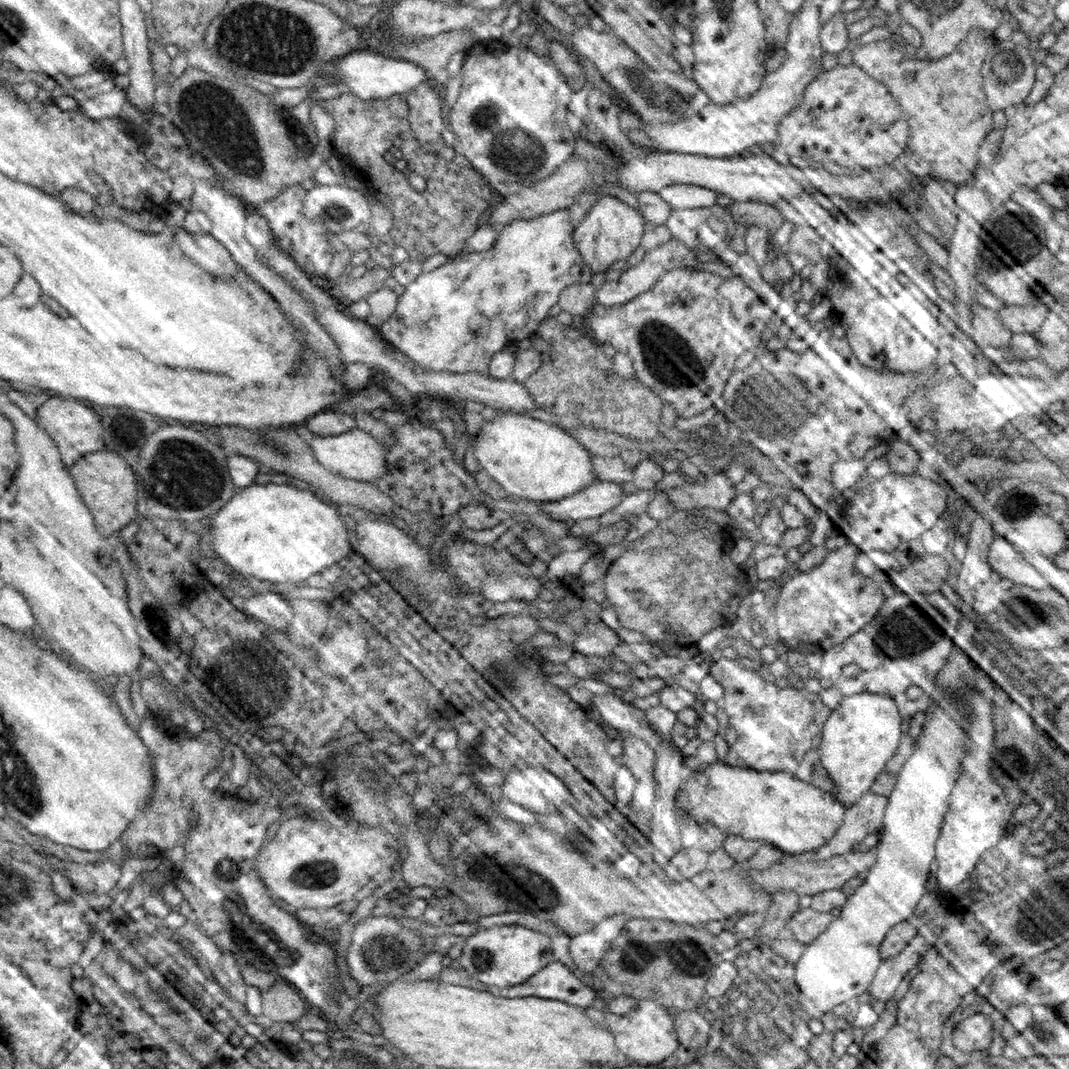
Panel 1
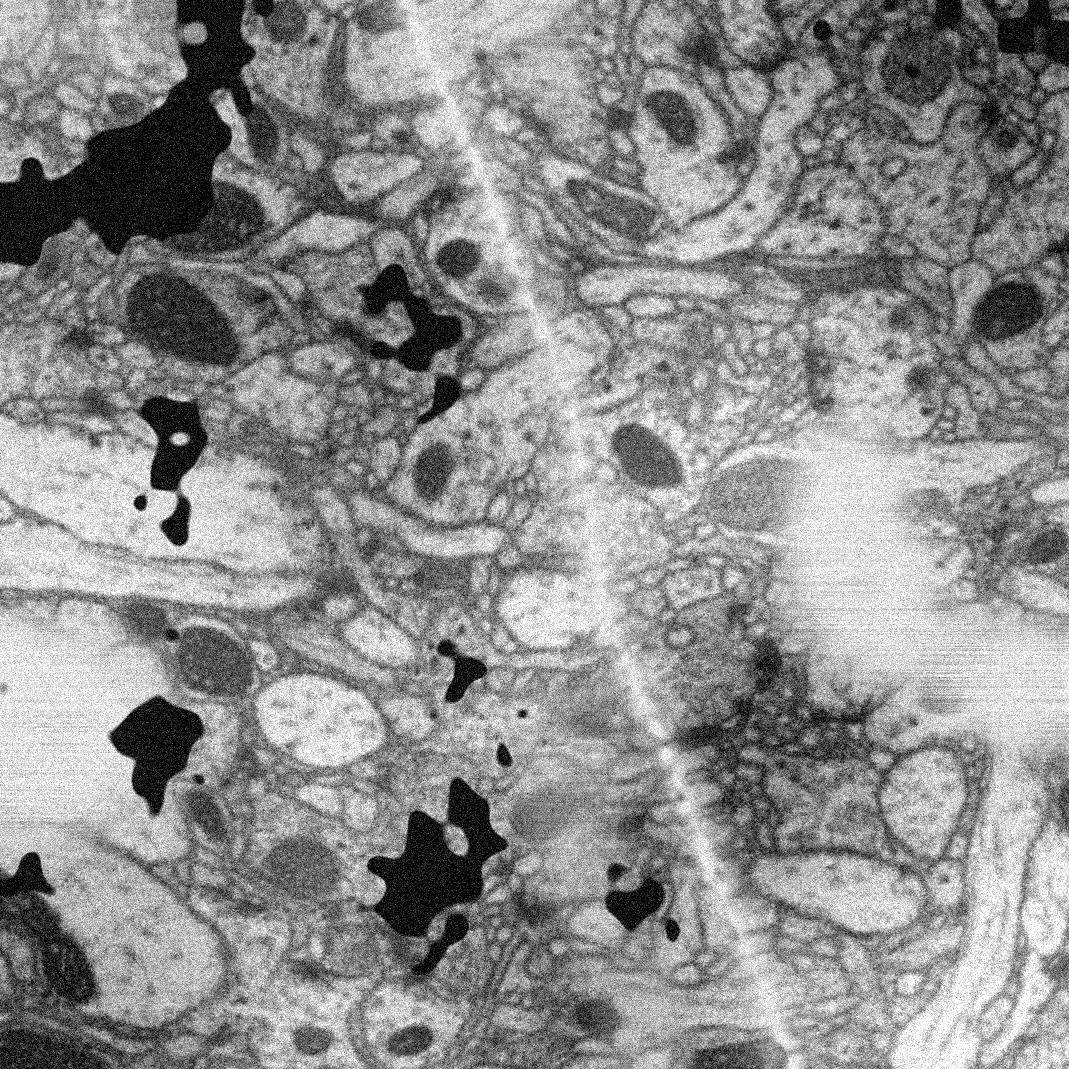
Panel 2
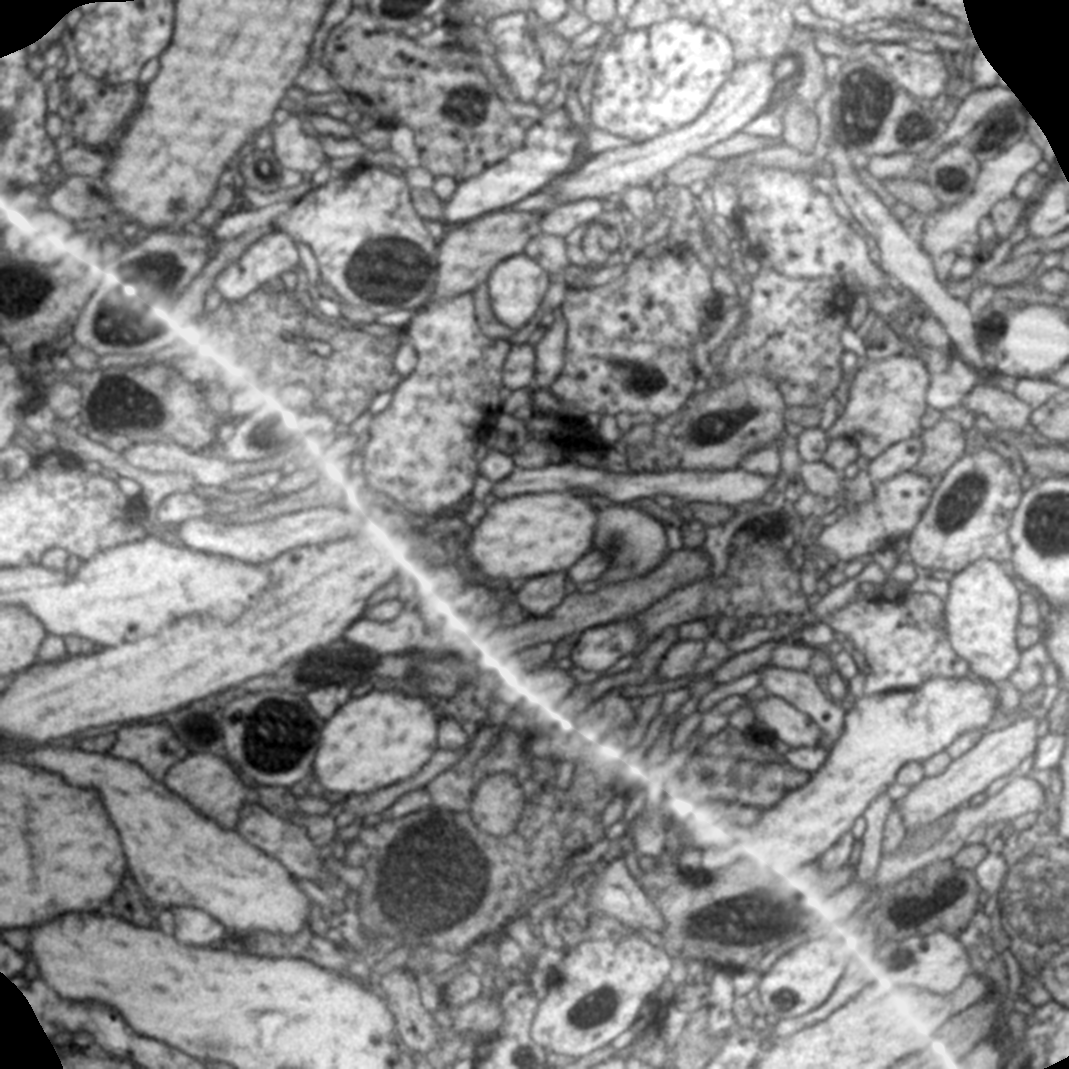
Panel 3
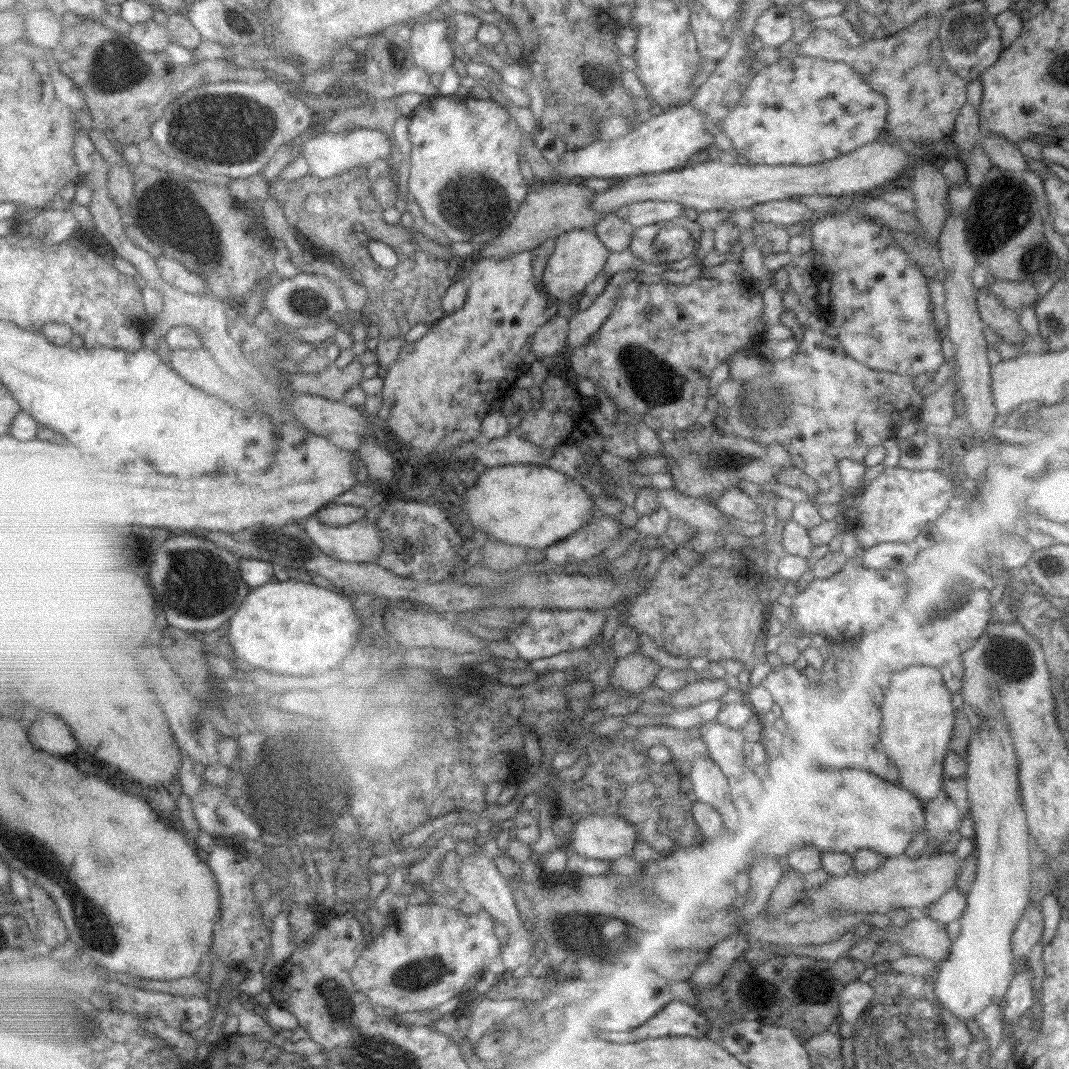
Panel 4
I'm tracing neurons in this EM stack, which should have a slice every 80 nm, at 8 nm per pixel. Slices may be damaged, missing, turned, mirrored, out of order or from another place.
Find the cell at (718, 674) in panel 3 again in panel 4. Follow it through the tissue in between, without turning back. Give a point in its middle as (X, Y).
(697, 693)

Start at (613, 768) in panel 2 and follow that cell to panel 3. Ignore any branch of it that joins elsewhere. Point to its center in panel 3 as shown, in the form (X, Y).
(677, 663)

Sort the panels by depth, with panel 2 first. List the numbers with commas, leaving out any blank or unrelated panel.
2, 1, 4, 3

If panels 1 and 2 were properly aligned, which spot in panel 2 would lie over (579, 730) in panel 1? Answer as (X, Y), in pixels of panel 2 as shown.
(615, 854)

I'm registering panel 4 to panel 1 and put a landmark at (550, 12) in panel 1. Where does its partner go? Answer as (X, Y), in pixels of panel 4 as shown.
(487, 59)

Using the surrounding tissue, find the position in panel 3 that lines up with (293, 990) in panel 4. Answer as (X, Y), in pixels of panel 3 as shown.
(491, 1068)

